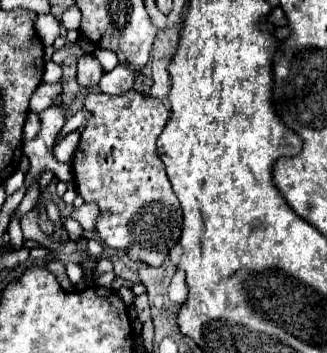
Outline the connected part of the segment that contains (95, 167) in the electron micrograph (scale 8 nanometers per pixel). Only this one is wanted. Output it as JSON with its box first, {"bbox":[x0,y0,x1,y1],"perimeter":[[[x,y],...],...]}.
{"bbox":[72,89,182,267],"perimeter":[[[134,89],[122,95],[90,93],[84,99],[84,105],[90,111],[90,119],[82,131],[80,145],[72,159],[76,189],[84,197],[84,201],[96,201],[100,205],[96,231],[108,247],[132,251],[132,259],[146,261],[148,265],[158,267],[162,265],[168,251],[180,237],[180,229],[182,229],[182,209],[178,197],[172,191],[172,185],[166,177],[164,163],[160,161],[156,149],[156,139],[164,131],[170,113],[164,107],[164,103],[144,97],[140,91]]]}

